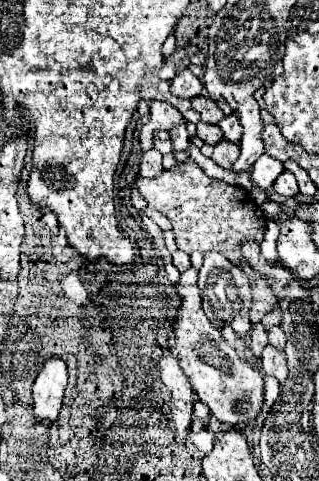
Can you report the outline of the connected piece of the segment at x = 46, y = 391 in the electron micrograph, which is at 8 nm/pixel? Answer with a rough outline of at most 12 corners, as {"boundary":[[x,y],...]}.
{"boundary":[[45,361],[33,383],[39,421],[57,421],[67,365]]}

